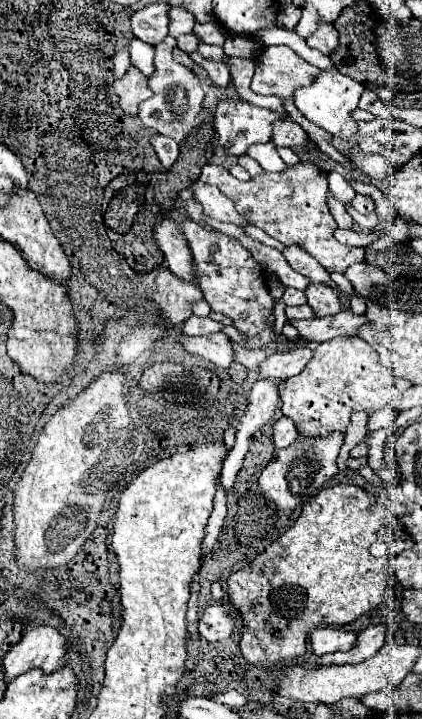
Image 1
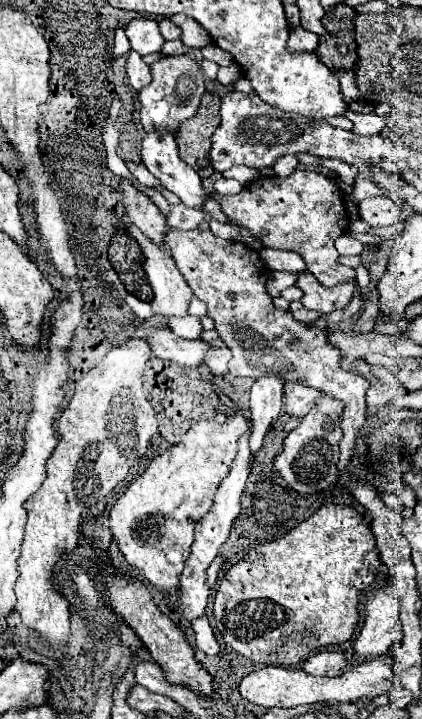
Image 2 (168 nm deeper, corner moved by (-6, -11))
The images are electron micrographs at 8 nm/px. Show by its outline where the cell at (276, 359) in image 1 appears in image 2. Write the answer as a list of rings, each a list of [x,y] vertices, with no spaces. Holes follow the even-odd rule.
[[[262,376],[252,384],[252,390],[250,390],[252,452],[256,452],[262,446],[264,434],[268,432],[270,424],[278,418],[282,408],[282,394],[284,394],[284,380],[280,380],[278,376]]]

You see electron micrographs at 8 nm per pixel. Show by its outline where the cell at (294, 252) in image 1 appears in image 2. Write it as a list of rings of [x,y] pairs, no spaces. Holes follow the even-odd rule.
[[[264,248],[260,252],[260,256],[268,264],[270,270],[292,272],[296,276],[298,276],[298,272],[306,270],[304,258],[300,254],[296,254],[296,252],[290,252],[290,250],[270,250],[270,248]]]

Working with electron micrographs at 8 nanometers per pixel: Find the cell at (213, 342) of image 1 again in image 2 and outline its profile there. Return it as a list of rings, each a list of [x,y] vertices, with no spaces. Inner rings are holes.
[[[128,328],[126,336],[146,338],[152,346],[154,356],[164,360],[182,360],[182,364],[206,364],[206,354],[212,346],[204,340],[184,340],[172,330],[136,330]]]

